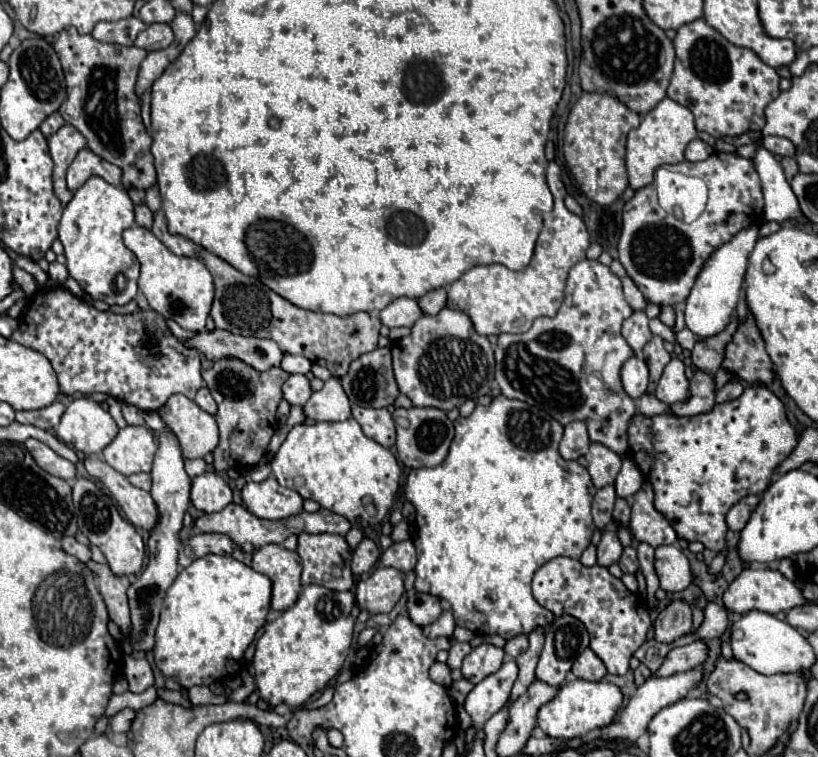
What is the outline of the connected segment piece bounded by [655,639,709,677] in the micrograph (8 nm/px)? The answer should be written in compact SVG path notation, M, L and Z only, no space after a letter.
M695 639L693 643L689 645L683 645L683 647L675 647L667 653L661 669L655 673L659 677L667 677L667 675L675 675L675 673L681 673L681 671L689 671L689 669L695 669L699 667L701 663L705 663L709 657L709 647L705 641L701 639Z

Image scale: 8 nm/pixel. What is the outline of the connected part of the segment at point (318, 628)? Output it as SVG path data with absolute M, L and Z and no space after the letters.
M309 585L301 591L293 607L265 625L265 631L255 645L253 671L259 695L267 703L285 703L295 709L313 693L327 687L343 667L353 641L353 605L355 597L351 591L331 591L321 585Z

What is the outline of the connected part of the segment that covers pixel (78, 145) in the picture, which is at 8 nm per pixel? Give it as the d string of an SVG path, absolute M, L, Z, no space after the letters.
M63 125L47 141L49 141L51 159L55 163L55 167L53 167L53 191L55 191L57 199L63 205L67 205L71 201L73 193L65 185L65 173L67 173L67 167L73 163L75 155L85 147L85 137L73 125Z

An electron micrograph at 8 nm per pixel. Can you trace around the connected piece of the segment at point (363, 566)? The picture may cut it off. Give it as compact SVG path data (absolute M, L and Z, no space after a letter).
M365 537L365 539L357 545L357 549L353 551L353 563L351 563L353 575L355 575L355 577L367 575L367 573L375 567L375 563L379 561L379 555L381 555L381 551L379 551L379 547L375 545L375 541L371 541L371 539Z

